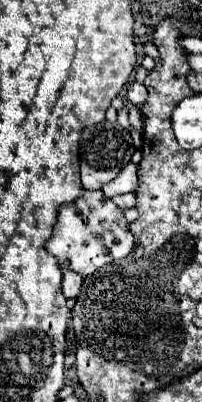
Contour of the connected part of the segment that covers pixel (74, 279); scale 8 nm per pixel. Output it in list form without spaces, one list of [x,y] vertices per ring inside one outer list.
[[[65,271],[63,273],[63,295],[65,297],[77,297],[77,293],[81,289],[81,283],[83,283],[83,277],[79,273]]]

